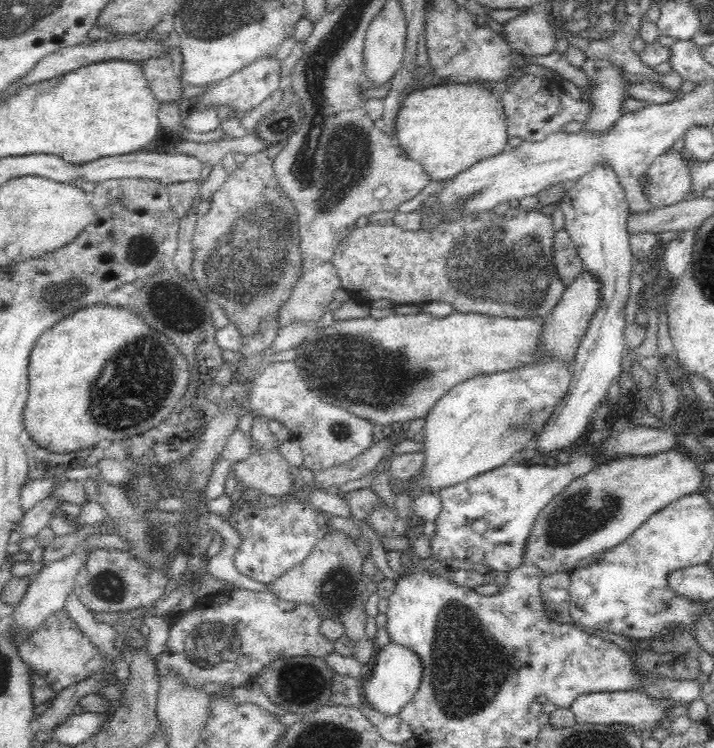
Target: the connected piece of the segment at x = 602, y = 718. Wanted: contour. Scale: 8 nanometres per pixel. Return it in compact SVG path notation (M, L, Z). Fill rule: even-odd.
M636 689L582 694L568 706L578 723L616 724L618 722L618 724L628 724L628 726L640 728L640 730L652 728L661 720L666 719L668 708L672 708L672 706L666 706L662 699L652 699L646 693L636 691Z

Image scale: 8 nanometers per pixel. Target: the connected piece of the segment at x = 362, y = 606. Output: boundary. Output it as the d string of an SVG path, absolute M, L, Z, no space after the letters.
M323 531L320 540L312 549L311 555L305 558L300 564L293 566L282 576L278 576L276 580L272 580L266 585L266 590L276 599L280 601L288 601L292 603L312 605L318 611L320 620L336 617L342 625L346 636L353 642L353 657L361 663L367 663L375 657L376 651L372 649L372 640L366 635L366 601L368 600L367 583L364 582L364 574L362 573L362 555L358 547L352 541L350 536L342 534L342 531L332 531L331 533Z

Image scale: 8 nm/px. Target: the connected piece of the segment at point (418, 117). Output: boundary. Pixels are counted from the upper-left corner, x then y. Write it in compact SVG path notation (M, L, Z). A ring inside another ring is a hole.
M478 82L407 91L396 117L395 135L408 157L439 181L448 181L479 160L500 154L510 138L502 101Z

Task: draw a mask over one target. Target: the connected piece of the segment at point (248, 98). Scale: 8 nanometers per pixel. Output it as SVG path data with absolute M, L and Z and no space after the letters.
M272 55L271 57L264 57L254 64L246 65L243 69L235 72L231 77L223 78L210 85L204 87L204 92L200 94L198 102L192 108L204 108L204 106L231 106L234 110L241 110L246 112L254 106L258 106L260 102L266 100L275 90L278 90L278 81L280 80L280 64L278 60Z

